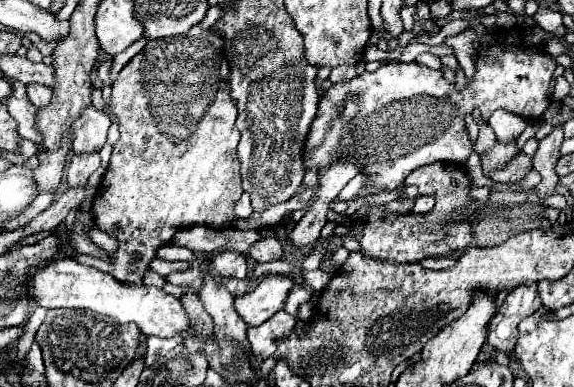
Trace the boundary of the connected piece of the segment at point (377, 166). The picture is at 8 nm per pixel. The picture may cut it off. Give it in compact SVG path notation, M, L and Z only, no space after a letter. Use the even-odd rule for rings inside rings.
M514 29L494 37L494 43L486 47L486 55L476 59L472 81L460 91L454 83L444 79L442 71L434 71L416 61L386 63L374 73L364 71L350 83L332 85L320 99L318 115L308 133L306 169L322 169L338 157L350 155L350 159L358 159L370 173L376 173L376 177L366 181L368 187L398 189L418 167L436 161L466 163L474 151L464 121L466 115L472 115L472 109L480 109L482 118L487 121L496 109L504 109L522 119L540 119L552 103L548 91L554 71L556 61L544 51L526 49L522 35ZM350 95L358 95L360 113L356 113L350 123L342 123L340 115L336 115L336 107L346 103Z

